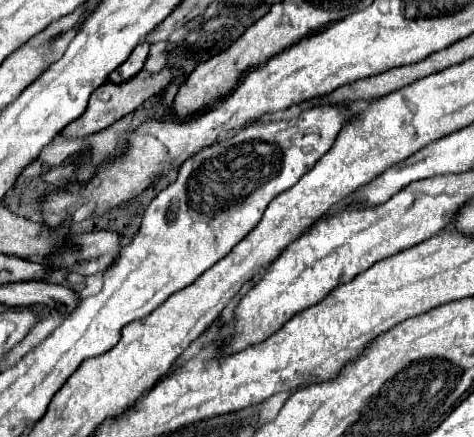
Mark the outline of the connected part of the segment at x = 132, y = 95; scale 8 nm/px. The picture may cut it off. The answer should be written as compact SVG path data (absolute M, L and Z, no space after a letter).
M164 68L158 74L148 74L148 72L142 70L134 78L126 80L126 82L120 82L120 84L106 82L104 86L100 86L98 90L94 90L94 94L90 96L86 112L80 118L76 118L72 124L68 124L62 130L62 134L68 136L68 138L86 138L90 134L96 134L96 132L108 128L108 126L112 126L116 120L124 118L126 114L132 114L134 110L138 110L144 104L144 100L148 100L150 96L162 92L172 80L174 80L174 68Z

